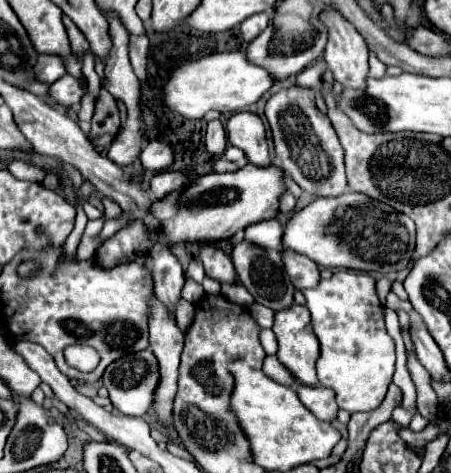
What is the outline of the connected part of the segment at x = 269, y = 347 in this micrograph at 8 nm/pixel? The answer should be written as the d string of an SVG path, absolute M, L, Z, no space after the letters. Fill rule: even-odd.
M261 328L259 330L259 340L261 340L261 346L267 354L275 354L277 352L277 340L275 340L275 334L269 330L269 328Z

